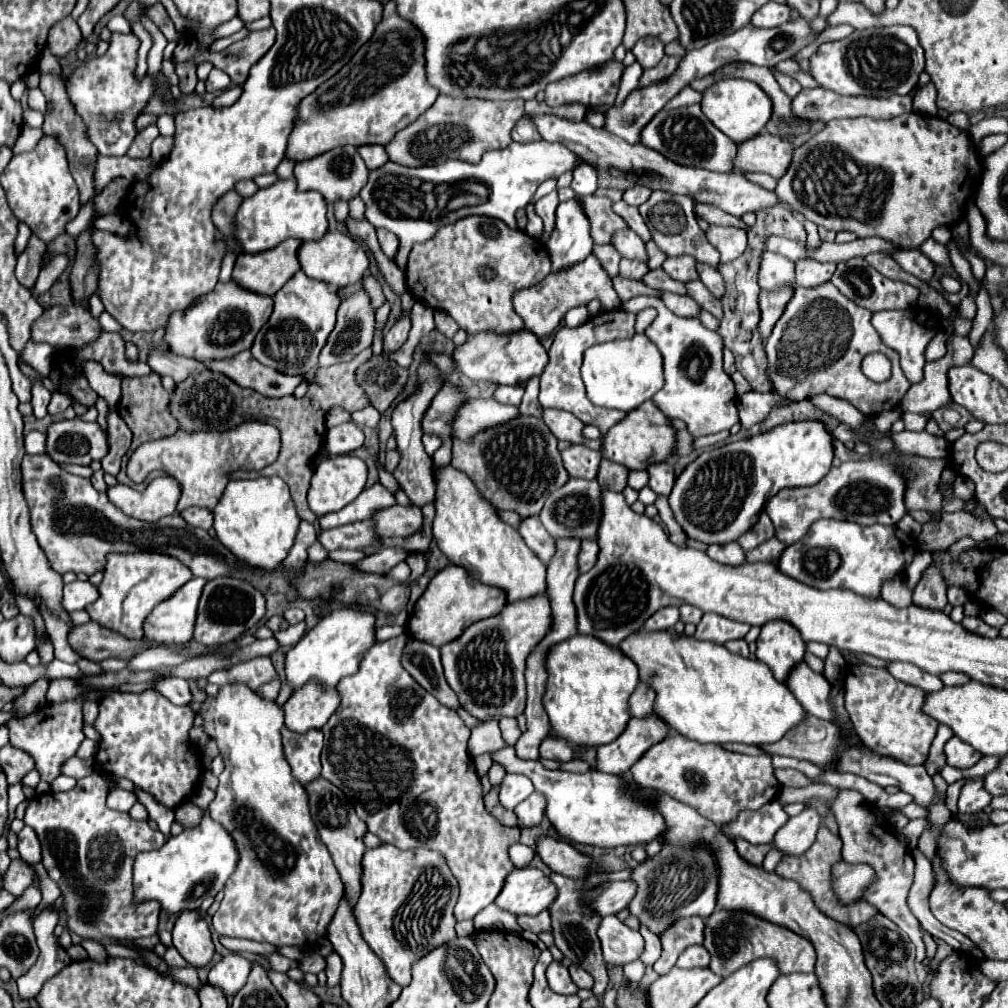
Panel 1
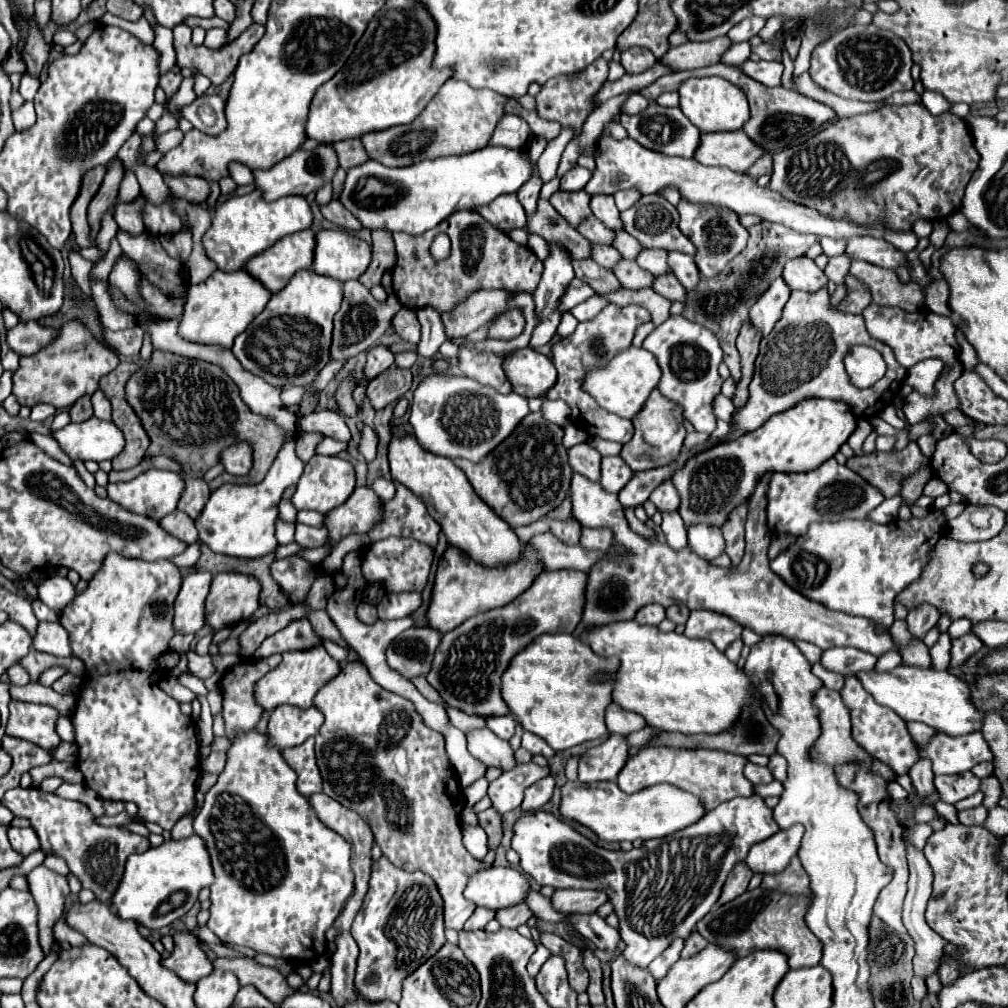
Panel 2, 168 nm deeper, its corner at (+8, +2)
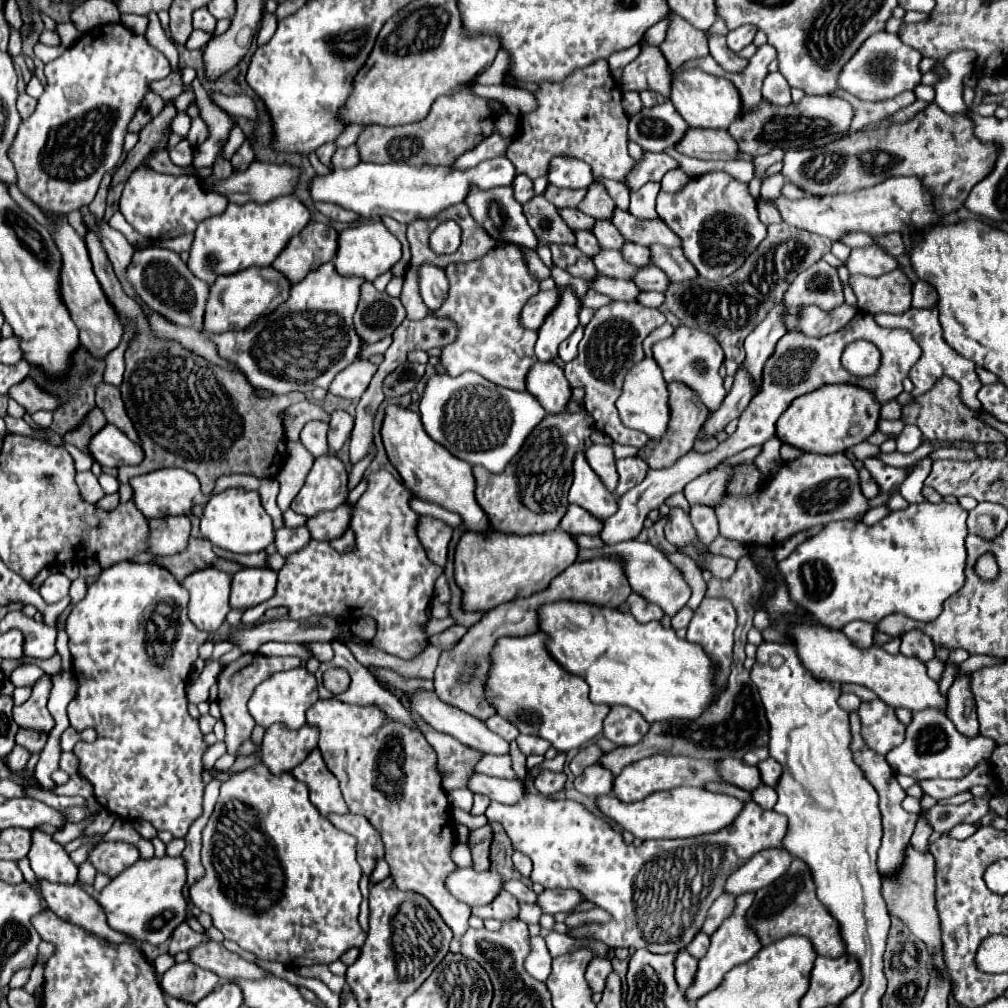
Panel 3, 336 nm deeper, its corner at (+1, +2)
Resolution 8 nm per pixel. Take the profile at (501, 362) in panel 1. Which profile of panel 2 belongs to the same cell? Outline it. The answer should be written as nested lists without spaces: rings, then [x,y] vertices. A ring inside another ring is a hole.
[[[529,347],[507,355],[503,367],[513,385],[513,391],[523,397],[541,399],[557,381],[557,371],[551,359]]]

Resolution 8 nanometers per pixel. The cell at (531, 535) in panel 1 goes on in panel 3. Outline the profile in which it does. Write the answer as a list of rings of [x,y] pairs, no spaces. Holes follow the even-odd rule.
[[[630,539],[630,541],[616,543],[616,545],[604,545],[598,549],[578,549],[578,561],[590,561],[596,557],[618,557],[624,565],[624,575],[626,575],[632,591],[636,591],[646,601],[662,607],[662,611],[670,617],[676,615],[690,599],[690,587],[684,581],[682,573],[652,543],[642,543],[638,539]]]

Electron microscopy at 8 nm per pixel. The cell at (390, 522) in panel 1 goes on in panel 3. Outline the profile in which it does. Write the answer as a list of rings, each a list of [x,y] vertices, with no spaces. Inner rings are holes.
[[[344,503],[344,507],[338,507],[334,511],[324,511],[316,517],[308,519],[308,529],[312,533],[312,539],[316,541],[332,541],[344,535],[350,529],[354,505]]]

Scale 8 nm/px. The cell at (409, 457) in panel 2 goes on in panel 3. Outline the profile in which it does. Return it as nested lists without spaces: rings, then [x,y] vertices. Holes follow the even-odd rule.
[[[390,405],[386,409],[386,417],[384,417],[384,425],[382,425],[382,439],[384,439],[384,447],[386,447],[390,463],[400,473],[404,485],[418,499],[436,503],[436,505],[460,515],[464,531],[474,531],[474,533],[492,531],[492,525],[488,523],[488,515],[476,503],[476,497],[474,497],[472,467],[466,461],[454,457],[448,449],[440,447],[436,441],[432,441],[428,437],[428,433],[424,431],[418,413]]]

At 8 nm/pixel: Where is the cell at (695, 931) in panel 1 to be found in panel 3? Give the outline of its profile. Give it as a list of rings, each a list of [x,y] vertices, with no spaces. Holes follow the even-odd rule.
[[[680,951],[676,955],[674,977],[676,977],[676,983],[682,991],[684,991],[684,987],[688,987],[688,983],[692,983],[692,973],[696,973],[696,963],[698,963],[698,959],[694,959],[688,951]]]

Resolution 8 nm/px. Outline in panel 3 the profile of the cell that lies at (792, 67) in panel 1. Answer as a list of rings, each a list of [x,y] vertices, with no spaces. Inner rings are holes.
[[[842,89],[834,91],[832,95],[846,99],[854,107],[854,123],[850,125],[850,131],[858,131],[858,129],[862,129],[868,123],[882,121],[882,119],[894,115],[896,111],[900,111],[900,109],[904,109],[904,107],[908,107],[908,105],[912,105],[916,101],[916,97],[912,95],[912,91],[908,91],[904,95],[898,95],[898,97],[892,97],[892,99],[886,99],[886,101],[878,101],[878,103],[860,101],[860,99],[848,95]]]

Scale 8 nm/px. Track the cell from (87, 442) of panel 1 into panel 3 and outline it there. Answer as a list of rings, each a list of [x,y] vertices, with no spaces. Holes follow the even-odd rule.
[[[106,423],[102,431],[98,431],[90,443],[88,453],[102,467],[122,467],[122,465],[138,465],[144,459],[142,447],[132,443],[118,427]]]

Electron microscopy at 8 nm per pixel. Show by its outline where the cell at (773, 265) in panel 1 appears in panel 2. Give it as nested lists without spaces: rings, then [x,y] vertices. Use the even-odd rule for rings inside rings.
[[[777,277],[771,287],[759,297],[759,301],[751,307],[749,311],[749,323],[761,331],[763,335],[769,335],[769,331],[773,331],[777,319],[781,319],[781,311],[785,307],[785,303],[789,301],[789,293],[791,289],[785,285],[785,281],[781,277]]]

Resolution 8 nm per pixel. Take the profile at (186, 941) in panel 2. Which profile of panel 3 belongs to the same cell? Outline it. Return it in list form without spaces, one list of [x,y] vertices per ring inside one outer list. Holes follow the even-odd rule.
[[[192,961],[176,963],[162,975],[162,989],[170,995],[176,995],[178,999],[184,999],[188,1003],[198,1003],[202,997],[206,997],[216,985],[220,977],[216,973],[198,967]]]

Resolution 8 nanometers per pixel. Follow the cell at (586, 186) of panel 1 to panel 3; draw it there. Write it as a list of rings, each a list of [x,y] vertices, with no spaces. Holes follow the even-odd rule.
[[[554,157],[550,161],[550,183],[556,187],[582,189],[594,183],[592,169],[588,163],[572,157]]]

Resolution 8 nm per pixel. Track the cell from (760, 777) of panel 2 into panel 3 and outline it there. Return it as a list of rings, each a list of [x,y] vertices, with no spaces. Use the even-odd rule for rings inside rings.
[[[722,759],[718,763],[718,769],[720,769],[722,779],[726,779],[728,783],[732,783],[736,787],[754,791],[758,785],[762,785],[758,767],[752,767],[752,765],[744,763],[742,759]]]

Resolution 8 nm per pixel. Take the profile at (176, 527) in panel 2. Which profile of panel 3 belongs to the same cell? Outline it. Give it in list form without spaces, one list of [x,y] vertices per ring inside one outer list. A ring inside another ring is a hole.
[[[186,515],[150,521],[150,547],[154,555],[176,555],[188,547],[190,519]]]

